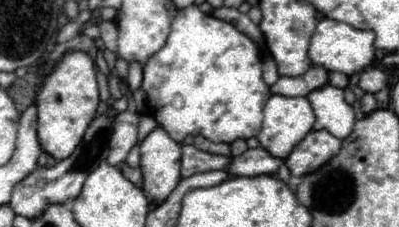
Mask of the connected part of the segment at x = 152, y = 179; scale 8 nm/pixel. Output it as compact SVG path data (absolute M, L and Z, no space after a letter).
M157 125L139 143L139 149L145 183L143 191L153 199L153 203L161 203L181 179L181 145L173 141L161 125Z

